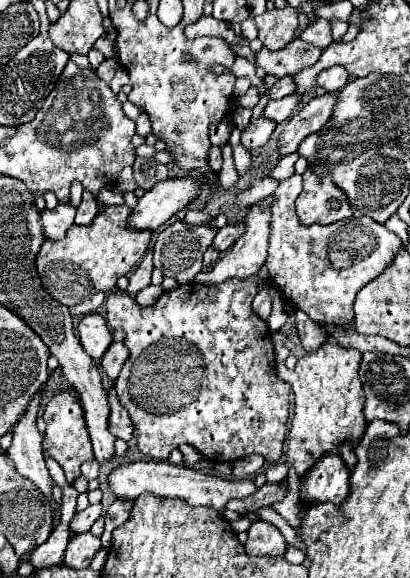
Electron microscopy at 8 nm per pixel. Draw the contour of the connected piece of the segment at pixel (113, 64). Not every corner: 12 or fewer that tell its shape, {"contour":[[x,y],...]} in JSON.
{"contour":[[115,57],[97,67],[97,77],[109,83],[119,67]]}

